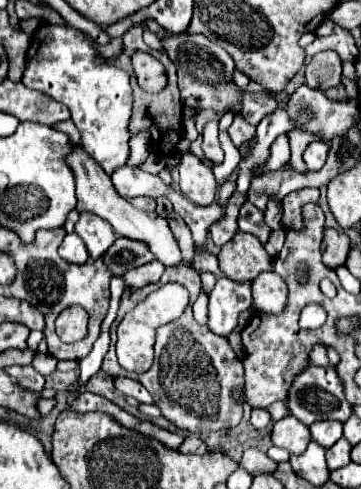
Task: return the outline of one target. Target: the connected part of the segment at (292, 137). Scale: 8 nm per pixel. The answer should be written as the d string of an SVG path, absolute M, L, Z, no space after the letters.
M293 129L291 133L287 133L287 137L289 137L289 143L291 143L291 161L289 161L289 165L291 165L295 171L301 171L301 173L307 171L307 167L303 165L301 155L303 155L305 147L307 147L311 141L319 140L318 136L313 133L299 131L299 129Z

